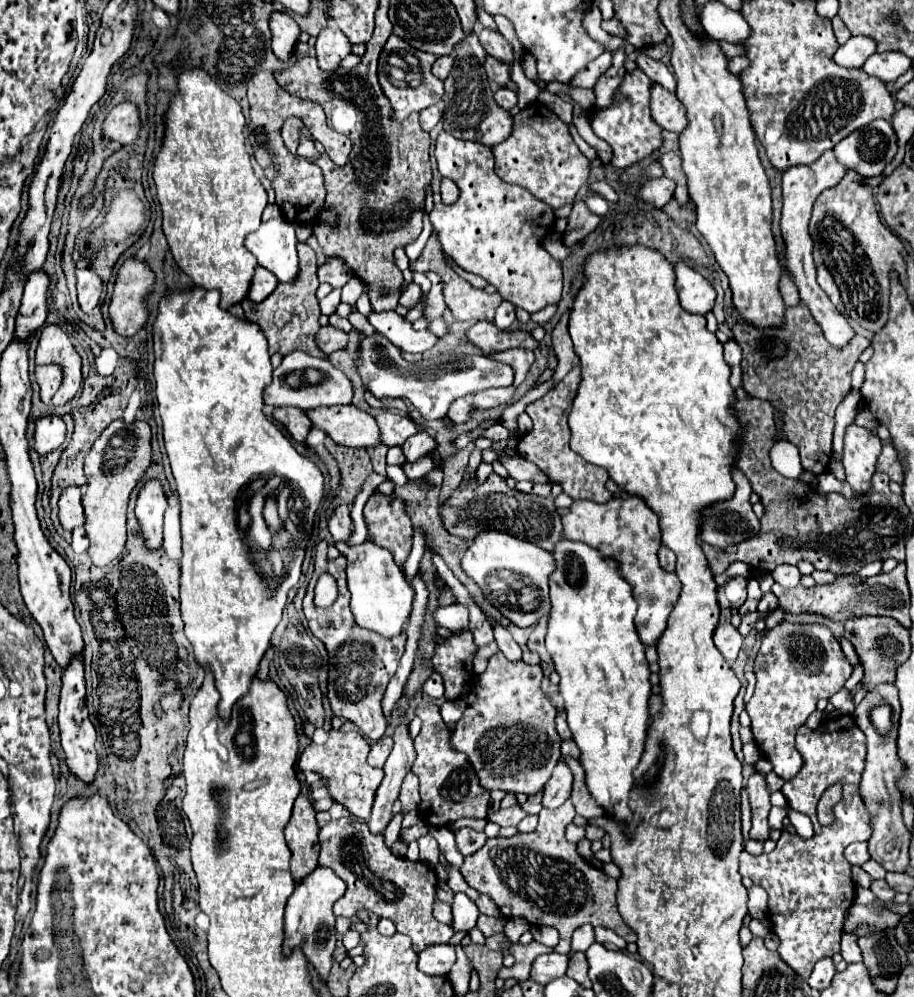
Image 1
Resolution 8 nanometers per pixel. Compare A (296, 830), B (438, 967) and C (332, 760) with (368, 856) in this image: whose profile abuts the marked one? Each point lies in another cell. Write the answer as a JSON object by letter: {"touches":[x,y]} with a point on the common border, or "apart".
{"A":{"touches":[319,846]},"B":{"touches":[431,944]},"C":{"touches":[356,818]}}

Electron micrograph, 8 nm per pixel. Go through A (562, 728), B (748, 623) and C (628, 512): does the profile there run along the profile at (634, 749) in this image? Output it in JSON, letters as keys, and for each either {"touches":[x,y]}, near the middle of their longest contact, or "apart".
{"A":{"touches":[568,725]},"B":"apart","C":{"touches":[620,574]}}

